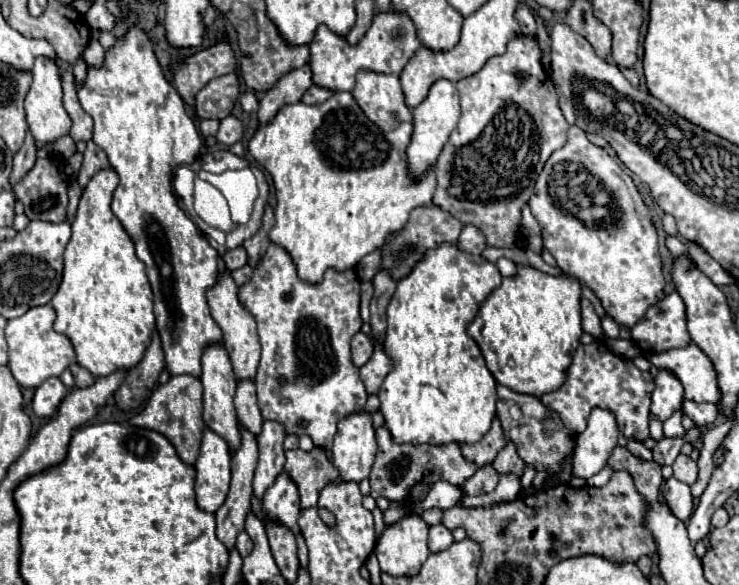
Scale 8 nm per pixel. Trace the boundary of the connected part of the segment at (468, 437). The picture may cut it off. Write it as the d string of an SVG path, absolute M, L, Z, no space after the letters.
M441 243L439 247L425 251L413 271L397 281L397 291L387 307L385 331L385 349L393 359L393 371L379 389L385 427L397 443L477 443L489 431L495 417L497 381L487 369L477 341L467 335L467 327L477 315L477 305L497 285L501 285L501 273L495 263L487 261L483 255L461 251L457 243Z

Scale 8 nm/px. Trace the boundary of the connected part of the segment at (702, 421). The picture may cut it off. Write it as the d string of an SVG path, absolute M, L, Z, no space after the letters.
M683 401L683 409L685 409L685 415L689 415L693 419L693 423L699 427L707 427L707 425L715 423L717 413L719 413L717 405L713 405L713 403Z

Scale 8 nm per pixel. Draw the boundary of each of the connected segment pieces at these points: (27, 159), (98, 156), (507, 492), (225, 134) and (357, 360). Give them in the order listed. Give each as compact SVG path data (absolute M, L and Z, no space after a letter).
M27 131L25 141L21 145L21 149L15 153L13 157L13 173L11 173L11 185L15 185L33 165L37 159L37 145L35 145L35 137L31 135L31 131Z
M87 141L87 149L83 153L83 165L81 165L81 171L79 171L79 177L77 177L79 185L85 187L89 183L89 179L99 169L105 169L105 167L109 167L109 161L107 161L105 151L99 145L95 145L93 141Z
M501 473L499 477L499 485L493 493L487 493L487 495L479 495L479 497L469 497L469 495L463 495L463 505L467 507L473 507L473 505L495 505L497 501L511 501L513 497L519 495L519 489L521 489L521 481L519 477L513 473Z
M229 115L229 117L225 117L221 121L221 127L217 131L217 141L225 143L225 145L233 145L233 143L237 143L241 139L241 135L243 135L241 119Z
M359 331L359 333L351 339L351 359L353 359L353 365L355 365L355 367L363 367L363 365L367 363L367 359L371 357L371 353L373 353L371 337Z

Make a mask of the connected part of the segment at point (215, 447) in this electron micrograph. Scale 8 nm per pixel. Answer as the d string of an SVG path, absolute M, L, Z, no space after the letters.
M205 429L199 449L199 465L195 463L195 493L203 511L215 513L229 491L231 481L231 449L223 437Z

